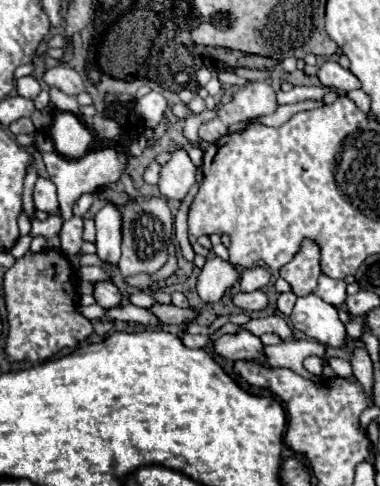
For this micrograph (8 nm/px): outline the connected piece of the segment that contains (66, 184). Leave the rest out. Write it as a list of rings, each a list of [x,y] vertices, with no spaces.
[[[100,149],[100,151],[90,151],[86,153],[84,157],[80,159],[66,159],[62,157],[60,153],[46,153],[40,152],[44,163],[46,163],[46,169],[48,169],[48,175],[50,175],[50,181],[56,185],[58,189],[58,201],[60,201],[60,209],[62,209],[62,219],[70,219],[72,217],[72,205],[84,195],[84,193],[94,193],[96,189],[108,185],[108,183],[114,183],[118,181],[118,177],[124,173],[126,169],[126,155],[124,153],[118,153],[114,149]]]

